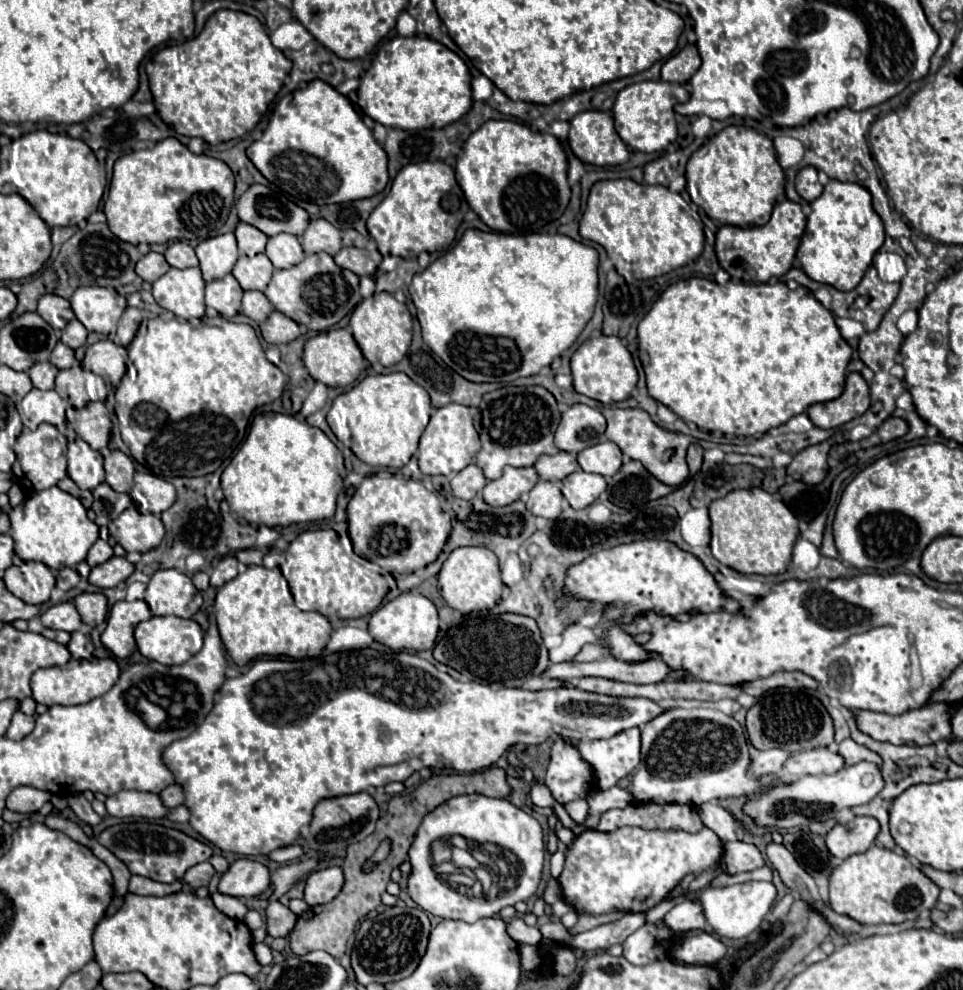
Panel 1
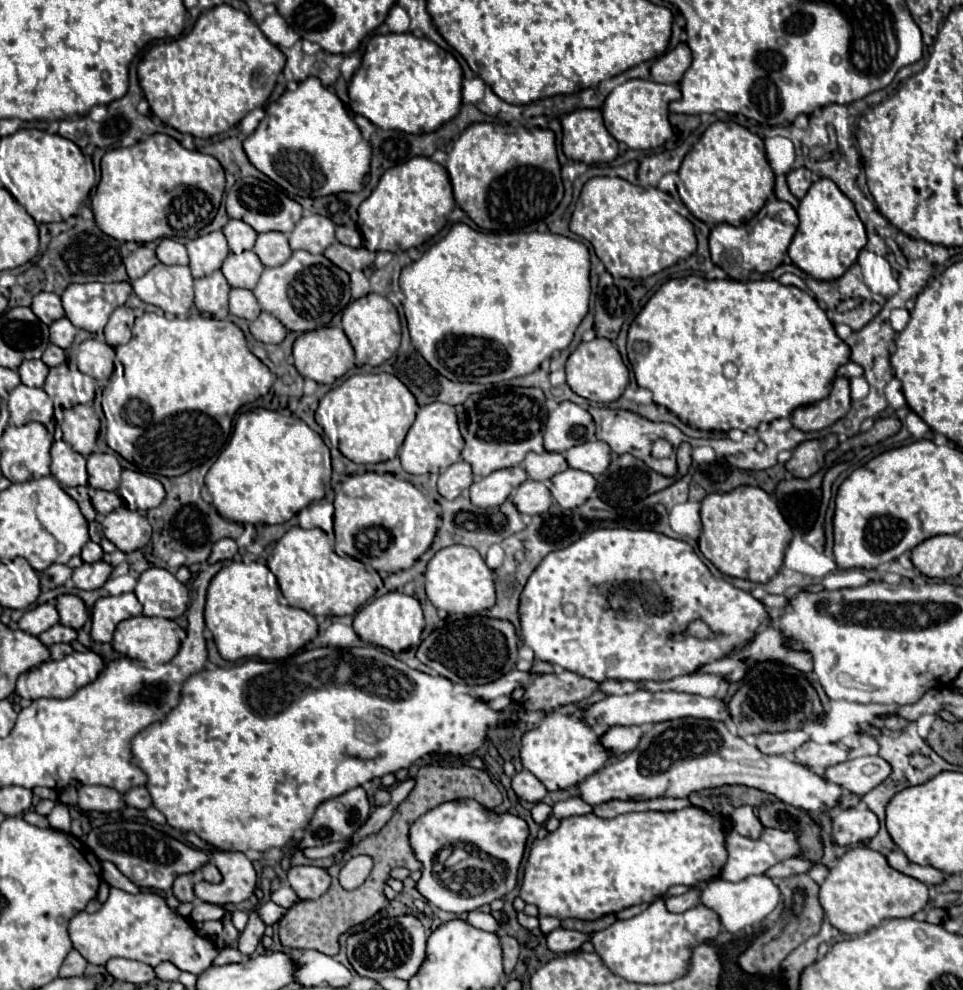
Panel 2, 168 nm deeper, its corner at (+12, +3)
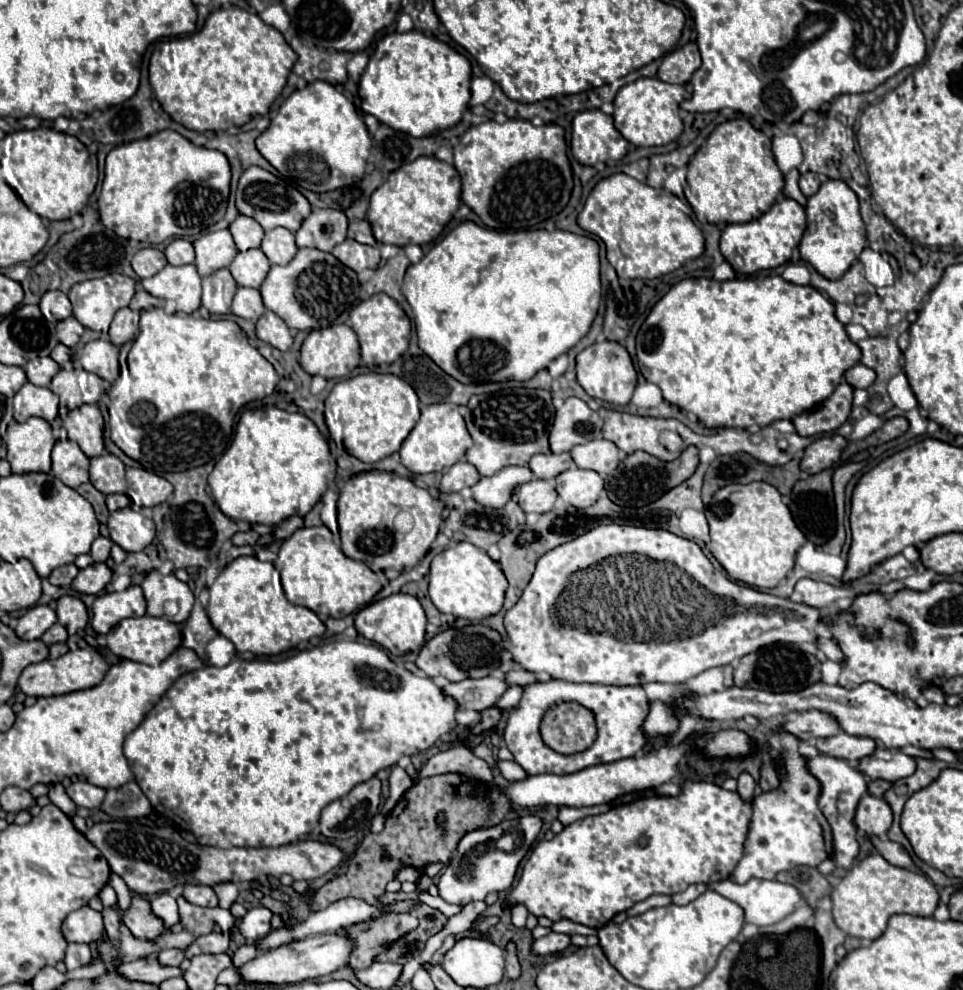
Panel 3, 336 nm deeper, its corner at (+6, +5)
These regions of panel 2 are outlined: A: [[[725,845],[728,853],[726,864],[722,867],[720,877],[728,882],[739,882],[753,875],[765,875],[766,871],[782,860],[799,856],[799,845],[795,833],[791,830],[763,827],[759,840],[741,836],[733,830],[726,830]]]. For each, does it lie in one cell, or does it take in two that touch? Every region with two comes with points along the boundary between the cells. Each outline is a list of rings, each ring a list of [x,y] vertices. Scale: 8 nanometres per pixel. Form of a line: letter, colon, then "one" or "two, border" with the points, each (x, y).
A: one

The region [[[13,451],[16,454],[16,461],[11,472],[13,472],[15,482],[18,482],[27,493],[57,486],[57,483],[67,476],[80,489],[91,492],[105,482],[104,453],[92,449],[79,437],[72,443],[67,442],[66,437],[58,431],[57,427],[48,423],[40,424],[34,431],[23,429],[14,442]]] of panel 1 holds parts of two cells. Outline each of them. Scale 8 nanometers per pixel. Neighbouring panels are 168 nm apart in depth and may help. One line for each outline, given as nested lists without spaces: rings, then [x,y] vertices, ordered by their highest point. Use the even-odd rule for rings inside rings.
[[[42,423],[34,431],[23,429],[14,442],[16,454],[15,465],[11,469],[15,482],[18,482],[27,493],[43,491],[67,477],[67,440],[57,427]]]
[[[82,438],[67,442],[67,476],[80,489],[92,492],[105,482],[103,456],[104,453],[92,449]]]

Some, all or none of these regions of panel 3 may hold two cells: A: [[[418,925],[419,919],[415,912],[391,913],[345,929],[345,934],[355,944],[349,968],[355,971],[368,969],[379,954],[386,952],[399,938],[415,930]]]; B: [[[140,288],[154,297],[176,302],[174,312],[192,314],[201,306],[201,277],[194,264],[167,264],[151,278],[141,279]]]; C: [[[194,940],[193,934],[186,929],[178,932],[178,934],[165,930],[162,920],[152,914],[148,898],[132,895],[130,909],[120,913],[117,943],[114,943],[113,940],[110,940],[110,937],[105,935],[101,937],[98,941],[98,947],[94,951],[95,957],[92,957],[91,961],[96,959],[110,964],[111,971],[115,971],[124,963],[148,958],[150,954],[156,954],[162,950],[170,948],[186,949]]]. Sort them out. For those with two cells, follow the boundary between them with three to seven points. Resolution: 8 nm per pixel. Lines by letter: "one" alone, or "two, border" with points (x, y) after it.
A: one
B: one
C: two, border (121, 918), (126, 927), (135, 936), (140, 938), (153, 938), (167, 931)

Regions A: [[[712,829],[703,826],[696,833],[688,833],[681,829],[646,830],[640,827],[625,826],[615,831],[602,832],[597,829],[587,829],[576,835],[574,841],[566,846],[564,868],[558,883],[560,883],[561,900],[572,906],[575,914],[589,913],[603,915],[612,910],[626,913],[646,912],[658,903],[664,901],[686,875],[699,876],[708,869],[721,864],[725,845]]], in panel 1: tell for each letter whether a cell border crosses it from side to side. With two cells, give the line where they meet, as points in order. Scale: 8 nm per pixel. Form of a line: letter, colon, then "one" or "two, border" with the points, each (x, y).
A: one

